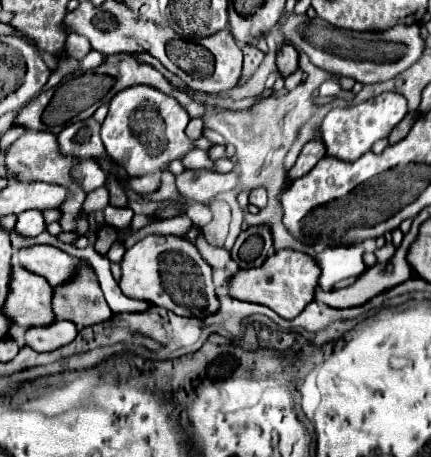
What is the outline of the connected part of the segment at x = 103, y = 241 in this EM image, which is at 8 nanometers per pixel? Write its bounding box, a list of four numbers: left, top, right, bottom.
[94,224,117,255]

